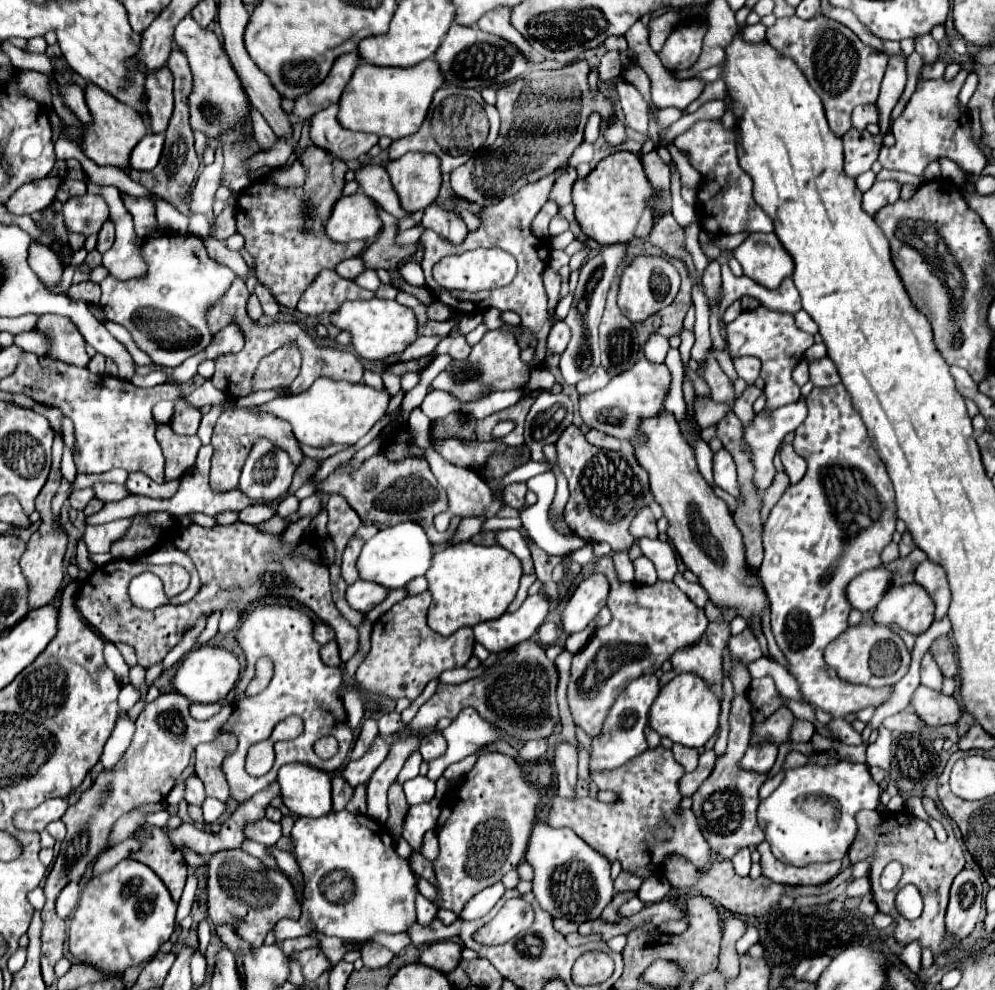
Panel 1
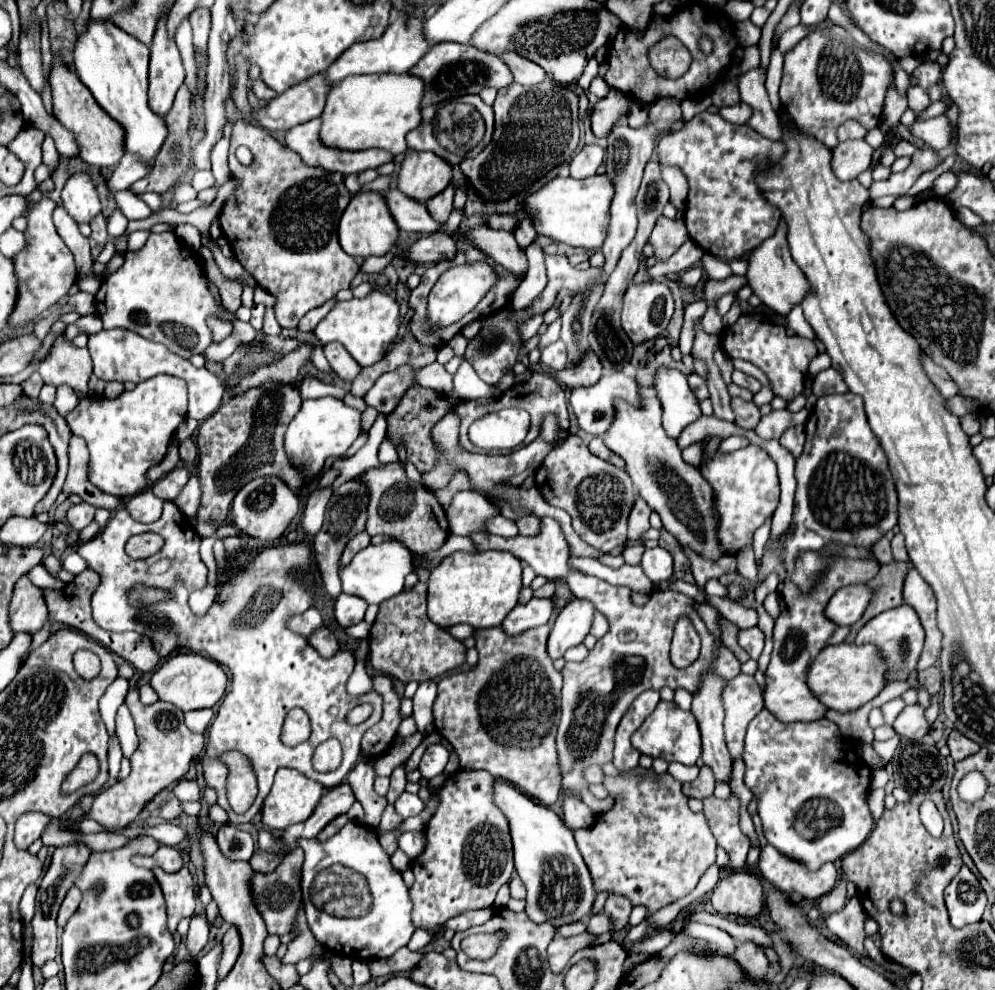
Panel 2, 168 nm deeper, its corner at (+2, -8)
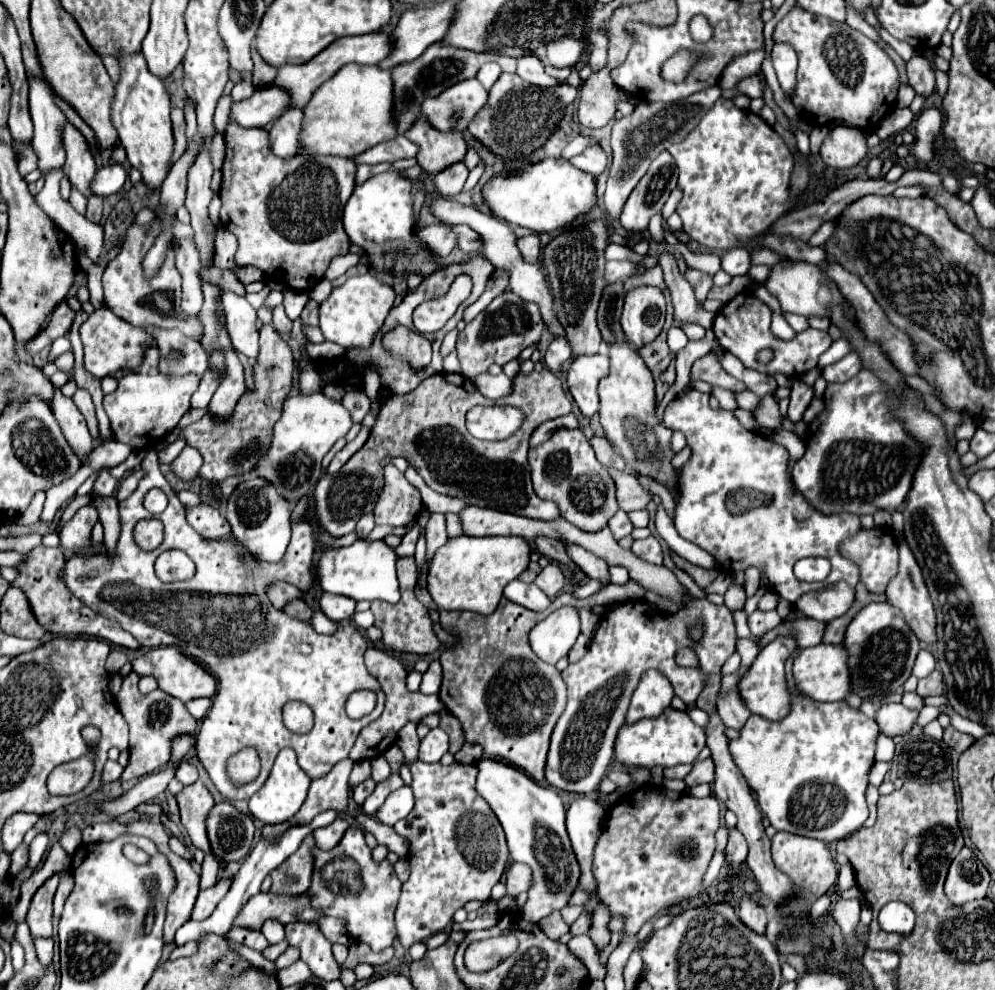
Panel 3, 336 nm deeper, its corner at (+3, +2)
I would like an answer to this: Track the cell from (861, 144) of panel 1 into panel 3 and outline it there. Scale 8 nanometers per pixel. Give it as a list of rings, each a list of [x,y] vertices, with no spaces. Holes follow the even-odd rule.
[[[832,127],[826,135],[820,157],[828,167],[834,169],[848,169],[852,165],[858,165],[868,153],[868,143],[864,131],[856,127]]]

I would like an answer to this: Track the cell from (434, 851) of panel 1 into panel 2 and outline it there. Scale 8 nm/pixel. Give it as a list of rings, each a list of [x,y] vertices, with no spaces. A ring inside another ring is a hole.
[[[421,831],[415,833],[403,833],[401,839],[397,841],[397,847],[403,851],[410,859],[415,859],[425,849],[425,835]]]

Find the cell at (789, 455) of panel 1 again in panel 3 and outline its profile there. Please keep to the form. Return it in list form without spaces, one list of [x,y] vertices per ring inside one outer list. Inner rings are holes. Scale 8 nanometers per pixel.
[[[796,379],[796,381],[794,381],[794,385],[792,385],[792,395],[790,395],[788,419],[790,419],[790,421],[794,421],[794,423],[802,421],[802,415],[804,415],[806,407],[810,405],[812,397],[814,397],[814,389],[812,389],[812,387],[808,387],[808,385],[804,385],[802,381],[798,381],[798,379]]]

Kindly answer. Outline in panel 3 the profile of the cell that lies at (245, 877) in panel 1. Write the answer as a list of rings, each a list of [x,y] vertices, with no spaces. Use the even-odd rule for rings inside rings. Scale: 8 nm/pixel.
[[[308,835],[300,849],[280,865],[280,869],[274,869],[270,873],[272,887],[270,893],[286,893],[286,895],[300,895],[308,891],[310,877],[312,877],[312,847],[314,837]]]

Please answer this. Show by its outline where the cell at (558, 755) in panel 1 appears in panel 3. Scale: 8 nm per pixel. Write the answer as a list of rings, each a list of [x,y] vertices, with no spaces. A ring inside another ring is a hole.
[[[580,797],[576,799],[570,809],[566,811],[566,829],[574,847],[574,853],[580,861],[580,885],[592,893],[592,899],[588,905],[584,905],[584,909],[588,913],[592,913],[598,905],[598,897],[594,895],[594,877],[592,877],[592,849],[596,845],[596,839],[602,831],[602,823],[604,823],[604,815],[606,811],[602,809],[602,805],[598,805],[594,799],[588,797]]]

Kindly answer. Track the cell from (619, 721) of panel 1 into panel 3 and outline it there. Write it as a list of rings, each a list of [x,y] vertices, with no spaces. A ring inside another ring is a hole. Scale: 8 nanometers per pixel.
[[[646,671],[632,695],[632,703],[626,713],[626,725],[636,723],[642,717],[656,717],[660,715],[672,701],[674,689],[658,671]]]

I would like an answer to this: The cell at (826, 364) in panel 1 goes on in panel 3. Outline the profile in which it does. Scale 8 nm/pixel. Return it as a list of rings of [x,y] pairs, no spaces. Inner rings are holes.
[[[848,353],[846,357],[842,357],[840,361],[828,365],[822,369],[822,377],[828,383],[844,383],[848,379],[852,379],[858,371],[862,369],[862,363],[858,359],[856,353]]]

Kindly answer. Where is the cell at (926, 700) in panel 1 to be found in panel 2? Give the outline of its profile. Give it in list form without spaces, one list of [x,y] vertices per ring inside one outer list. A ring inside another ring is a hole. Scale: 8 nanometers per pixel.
[[[909,705],[903,709],[903,713],[895,719],[893,729],[897,735],[907,739],[921,739],[929,731],[929,723],[923,717],[921,705]]]

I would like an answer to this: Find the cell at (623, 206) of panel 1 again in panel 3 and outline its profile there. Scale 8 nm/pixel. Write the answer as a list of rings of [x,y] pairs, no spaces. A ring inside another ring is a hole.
[[[562,157],[544,159],[520,173],[492,177],[484,185],[482,195],[496,217],[540,235],[556,231],[592,211],[596,205],[596,177],[576,169]]]

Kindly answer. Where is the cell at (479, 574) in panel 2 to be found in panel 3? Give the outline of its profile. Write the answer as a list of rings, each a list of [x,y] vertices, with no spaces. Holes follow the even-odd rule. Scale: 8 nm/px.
[[[456,537],[442,545],[430,563],[428,591],[446,611],[472,611],[488,615],[502,599],[502,589],[528,569],[530,545],[522,537]]]

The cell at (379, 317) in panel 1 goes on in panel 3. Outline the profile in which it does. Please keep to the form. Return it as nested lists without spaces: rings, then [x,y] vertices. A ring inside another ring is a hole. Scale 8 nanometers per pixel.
[[[372,275],[350,277],[344,285],[334,287],[330,297],[320,305],[320,329],[326,341],[338,343],[344,349],[368,349],[372,345],[376,333],[380,331],[386,315],[394,305],[394,289],[384,285]]]

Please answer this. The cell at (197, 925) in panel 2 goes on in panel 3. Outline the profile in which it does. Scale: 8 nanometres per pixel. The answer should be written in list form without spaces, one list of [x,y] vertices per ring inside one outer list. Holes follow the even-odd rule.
[[[230,879],[218,881],[214,887],[210,887],[210,889],[206,889],[206,891],[200,891],[190,919],[194,919],[194,921],[204,921],[204,919],[208,919],[208,917],[214,913],[216,905],[220,903],[220,899],[228,893],[228,889],[230,889]]]

